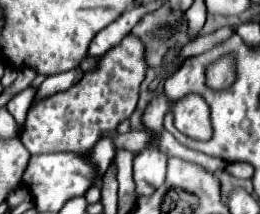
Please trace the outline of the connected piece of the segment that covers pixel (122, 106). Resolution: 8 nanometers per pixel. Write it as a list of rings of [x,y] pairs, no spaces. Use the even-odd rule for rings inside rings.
[[[127,33],[119,45],[111,47],[97,61],[97,67],[85,71],[83,79],[71,89],[57,93],[27,113],[25,129],[19,139],[31,155],[39,153],[77,153],[87,155],[95,143],[117,129],[117,125],[131,117],[139,99],[139,85],[145,79],[149,65],[145,61],[145,45],[133,33]]]

